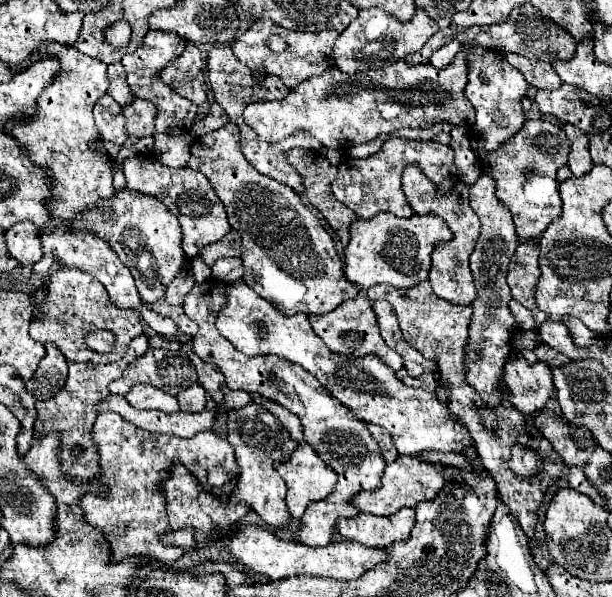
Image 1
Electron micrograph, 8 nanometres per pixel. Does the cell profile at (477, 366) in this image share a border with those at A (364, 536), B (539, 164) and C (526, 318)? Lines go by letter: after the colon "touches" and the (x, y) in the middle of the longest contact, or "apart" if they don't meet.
A: apart
B: touches (503, 203)
C: touches (511, 314)

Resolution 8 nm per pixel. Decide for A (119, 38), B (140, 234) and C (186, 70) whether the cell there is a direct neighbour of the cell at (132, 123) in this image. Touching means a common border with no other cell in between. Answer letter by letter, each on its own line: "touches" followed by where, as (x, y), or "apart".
A: apart
B: apart
C: apart

